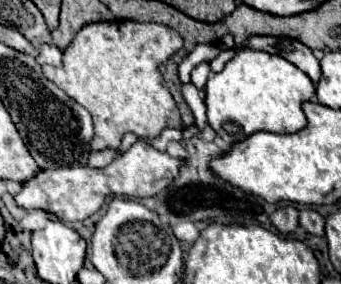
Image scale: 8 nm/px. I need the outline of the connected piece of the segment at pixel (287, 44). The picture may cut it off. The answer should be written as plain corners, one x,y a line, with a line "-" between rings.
251,37
247,39
247,45
253,49
261,49
273,55
281,55
293,65
297,65
303,73
309,75
309,79
317,85
321,77
321,67
317,57
309,47
305,47
297,39
287,39
287,37

